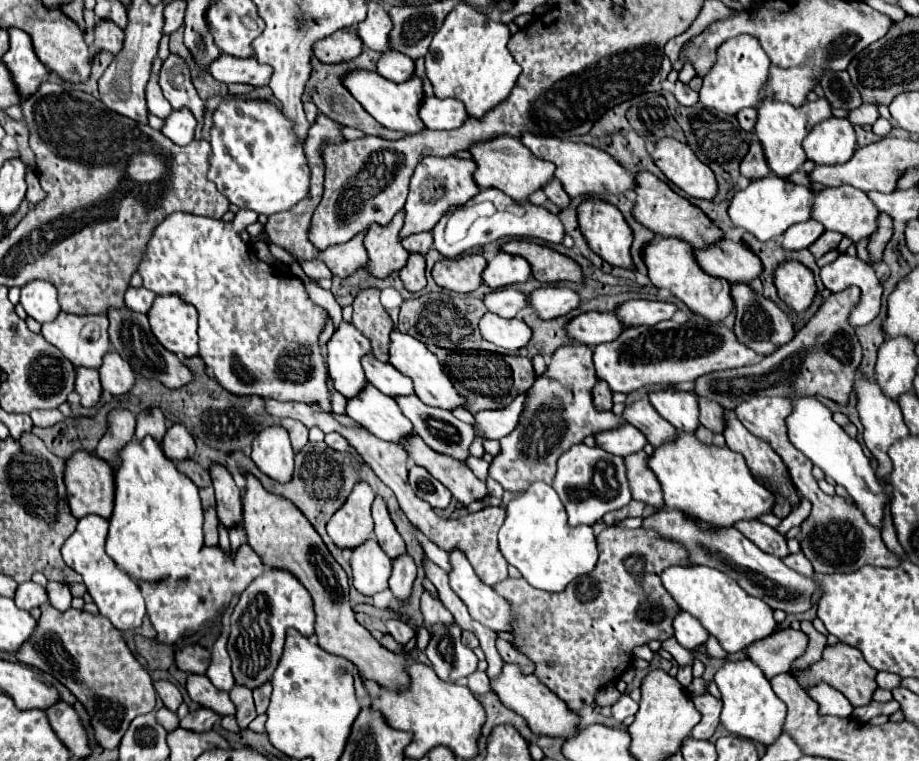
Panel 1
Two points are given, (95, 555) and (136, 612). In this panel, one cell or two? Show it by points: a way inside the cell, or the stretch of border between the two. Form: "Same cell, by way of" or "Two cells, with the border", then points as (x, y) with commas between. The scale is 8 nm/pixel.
Same cell, by way of (95, 572), (136, 599)

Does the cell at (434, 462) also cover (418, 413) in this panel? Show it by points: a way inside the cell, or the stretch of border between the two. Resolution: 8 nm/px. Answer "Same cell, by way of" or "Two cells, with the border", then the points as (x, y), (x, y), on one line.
Two cells, with the border (417, 436), (420, 436), (422, 441), (436, 453), (442, 453), (442, 455), (466, 462)

